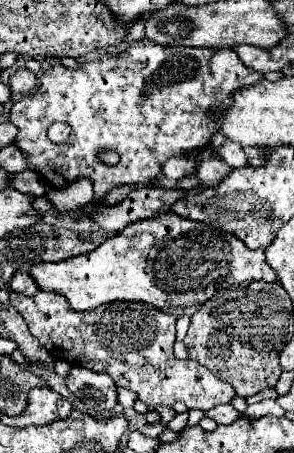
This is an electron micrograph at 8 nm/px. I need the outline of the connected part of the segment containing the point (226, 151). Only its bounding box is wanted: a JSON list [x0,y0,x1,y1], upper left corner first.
[213,141,249,167]

